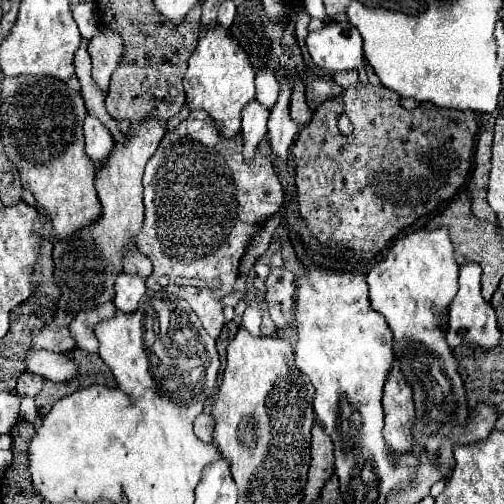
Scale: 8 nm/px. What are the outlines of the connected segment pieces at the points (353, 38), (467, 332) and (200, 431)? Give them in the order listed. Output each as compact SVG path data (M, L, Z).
M327 22L321 30L311 32L307 36L307 50L313 58L313 62L331 74L349 72L349 70L357 70L363 66L361 34L357 32L357 28L353 24L347 24L347 22Z
M463 264L459 268L459 294L449 306L449 322L447 322L447 342L451 348L471 342L481 348L495 348L499 344L499 326L495 318L495 310L481 296L481 270L475 264Z
M199 414L195 420L195 434L199 440L203 442L211 442L213 438L213 428L215 428L215 420L211 414Z

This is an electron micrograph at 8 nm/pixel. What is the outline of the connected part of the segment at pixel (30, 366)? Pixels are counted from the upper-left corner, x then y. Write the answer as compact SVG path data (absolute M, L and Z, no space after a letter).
M27 350L23 362L29 372L53 382L67 382L75 376L75 364L63 354L55 354L49 350Z

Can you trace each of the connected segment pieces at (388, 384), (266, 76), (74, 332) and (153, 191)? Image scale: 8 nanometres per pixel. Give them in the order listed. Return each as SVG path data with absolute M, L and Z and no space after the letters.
M395 360L383 388L383 408L385 408L385 428L383 436L391 452L407 452L413 446L411 426L415 422L413 392L411 384L405 380L399 362Z
M259 70L255 76L255 86L257 86L257 100L267 110L271 110L279 96L279 82L277 82L273 70Z
M111 302L95 308L95 310L81 312L79 318L75 318L75 320L71 322L71 326L69 326L71 336L73 336L75 342L77 342L77 348L83 348L83 350L95 354L95 352L99 350L99 342L97 342L97 338L95 338L95 326L97 326L99 322L103 322L103 320L113 318L115 312L117 312L117 308L115 308Z
M195 110L183 120L173 132L167 132L155 152L147 162L143 174L143 204L145 204L145 224L137 238L137 248L153 262L153 274L147 278L147 290L165 290L187 300L193 312L199 316L203 328L211 338L219 338L225 326L223 316L223 296L235 290L239 278L239 262L257 234L259 226L271 218L283 204L283 186L273 170L273 164L261 152L255 154L253 164L243 162L241 154L241 134L233 140L225 140L215 130L215 122L203 110Z

